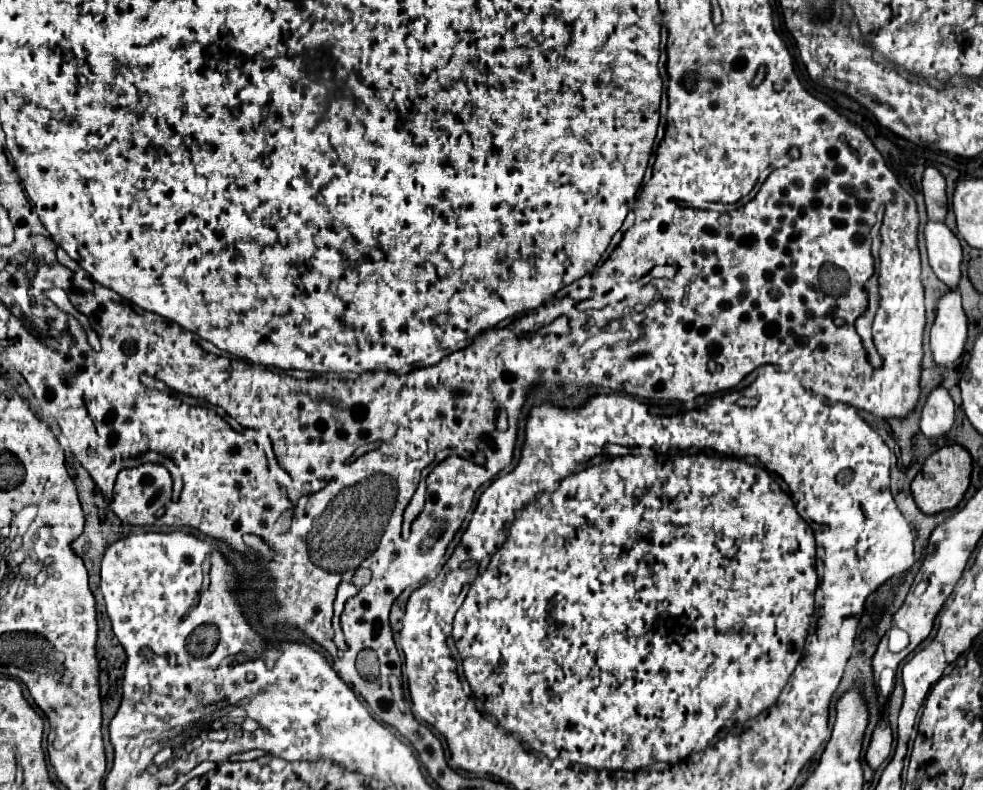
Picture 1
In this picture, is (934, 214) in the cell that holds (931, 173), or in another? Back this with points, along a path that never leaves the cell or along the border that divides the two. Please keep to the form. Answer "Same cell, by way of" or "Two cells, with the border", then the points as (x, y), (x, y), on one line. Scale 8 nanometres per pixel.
Same cell, by way of (933, 194)

